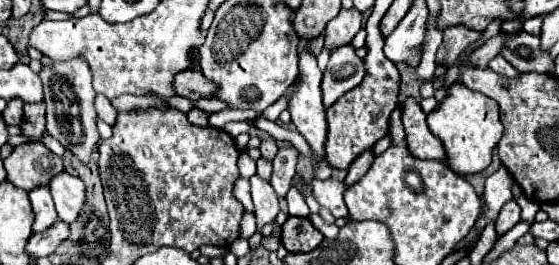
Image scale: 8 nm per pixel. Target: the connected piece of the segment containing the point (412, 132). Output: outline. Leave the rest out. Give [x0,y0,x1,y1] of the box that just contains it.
[402,98,446,160]

